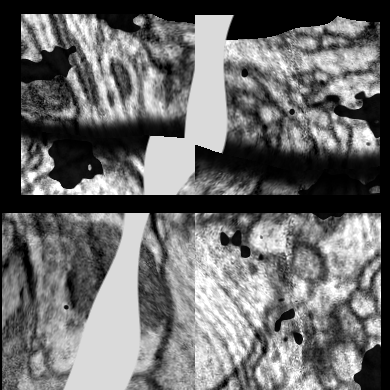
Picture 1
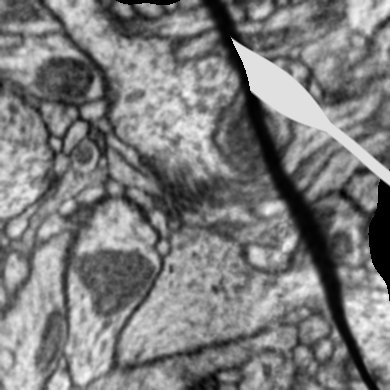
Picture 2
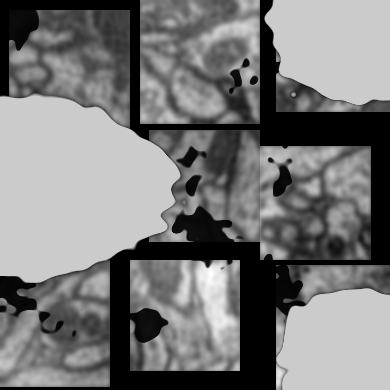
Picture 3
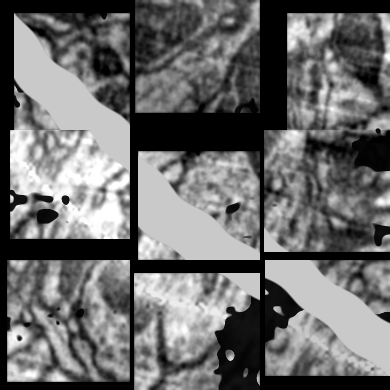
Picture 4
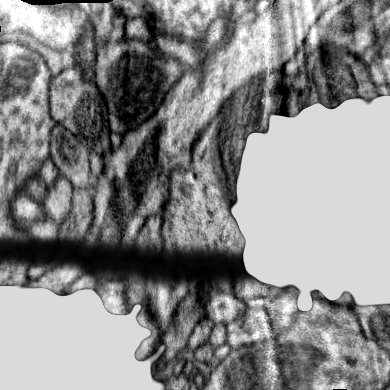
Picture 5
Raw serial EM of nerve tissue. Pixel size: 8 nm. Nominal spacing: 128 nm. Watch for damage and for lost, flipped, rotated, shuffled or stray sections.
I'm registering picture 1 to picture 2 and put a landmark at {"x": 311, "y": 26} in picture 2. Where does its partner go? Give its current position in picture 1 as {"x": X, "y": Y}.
{"x": 346, "y": 98}

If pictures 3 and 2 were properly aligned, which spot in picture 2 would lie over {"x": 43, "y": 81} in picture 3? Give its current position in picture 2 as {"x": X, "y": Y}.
{"x": 172, "y": 218}

